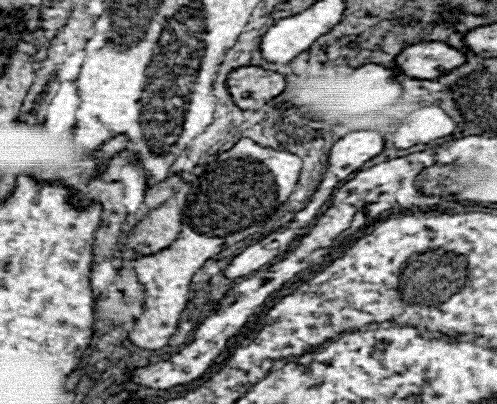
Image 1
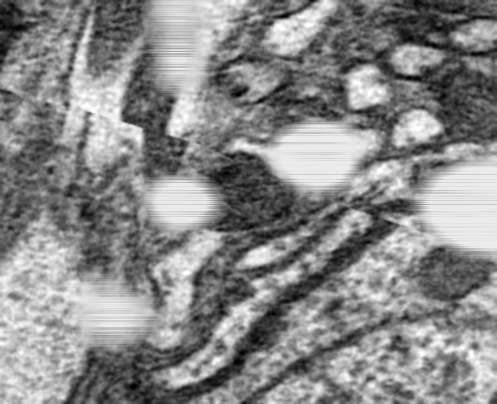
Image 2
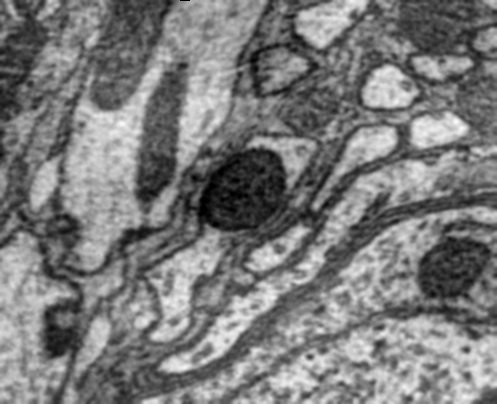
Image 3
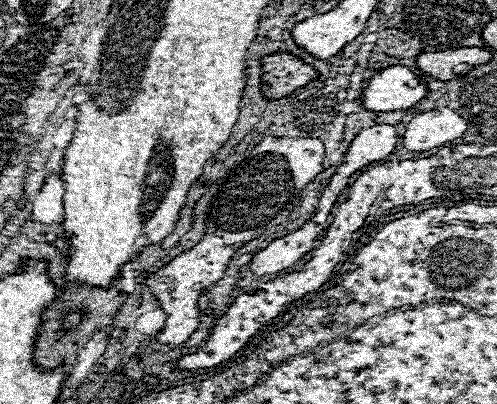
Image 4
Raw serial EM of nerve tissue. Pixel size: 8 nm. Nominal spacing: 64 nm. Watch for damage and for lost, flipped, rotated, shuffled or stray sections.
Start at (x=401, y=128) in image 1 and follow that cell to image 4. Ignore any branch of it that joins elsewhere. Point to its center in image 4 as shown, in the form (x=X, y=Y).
(x=436, y=127)

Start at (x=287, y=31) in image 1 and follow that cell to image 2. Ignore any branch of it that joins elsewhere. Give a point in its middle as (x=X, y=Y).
(x=285, y=37)

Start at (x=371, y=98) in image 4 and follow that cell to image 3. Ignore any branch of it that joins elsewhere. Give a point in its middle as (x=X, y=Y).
(x=389, y=87)

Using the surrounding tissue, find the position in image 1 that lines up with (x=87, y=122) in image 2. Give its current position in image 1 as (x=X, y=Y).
(x=75, y=117)

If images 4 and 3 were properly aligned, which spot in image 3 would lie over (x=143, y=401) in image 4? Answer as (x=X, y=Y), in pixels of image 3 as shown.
(x=140, y=401)

